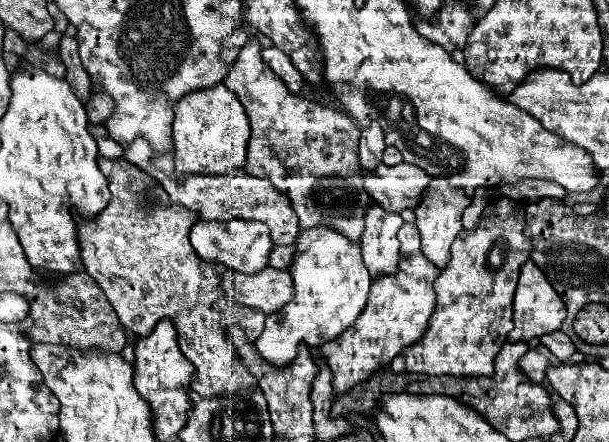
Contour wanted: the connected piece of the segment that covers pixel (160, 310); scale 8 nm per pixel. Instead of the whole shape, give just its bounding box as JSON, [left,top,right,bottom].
[72,155,266,396]

